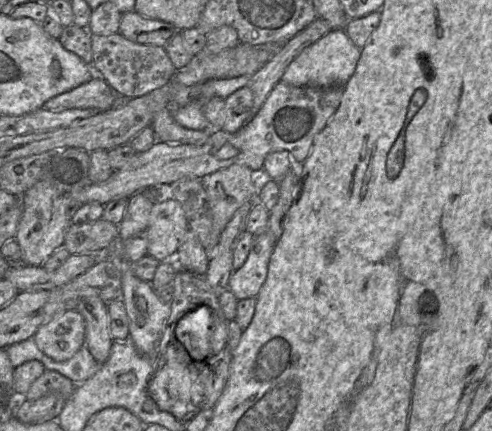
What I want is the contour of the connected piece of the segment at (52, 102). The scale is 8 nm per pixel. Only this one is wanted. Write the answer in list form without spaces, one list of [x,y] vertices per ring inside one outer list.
[[[95,75],[88,82],[49,99],[42,108],[53,112],[69,109],[96,109],[102,112],[115,105],[115,92],[105,80]]]

